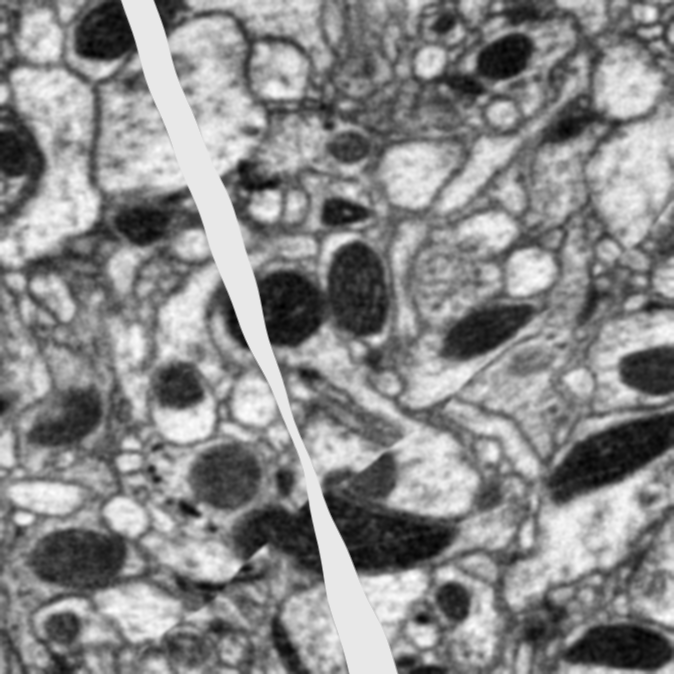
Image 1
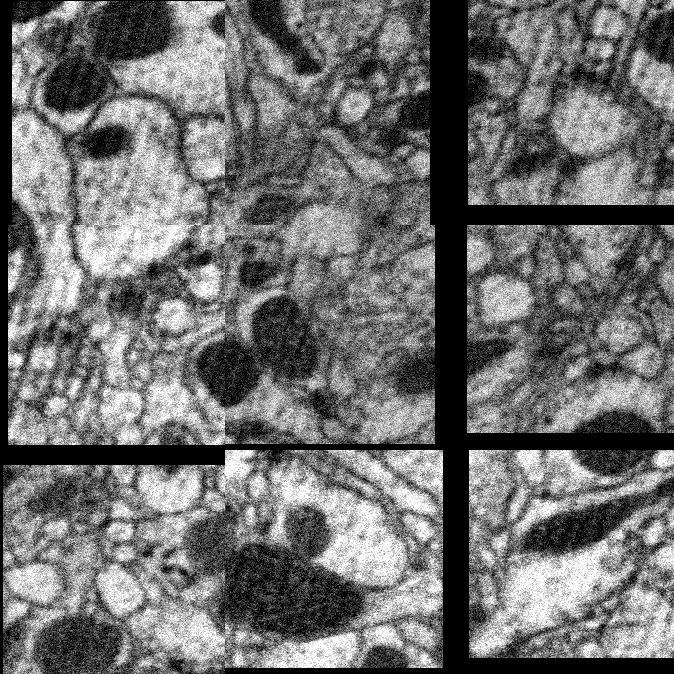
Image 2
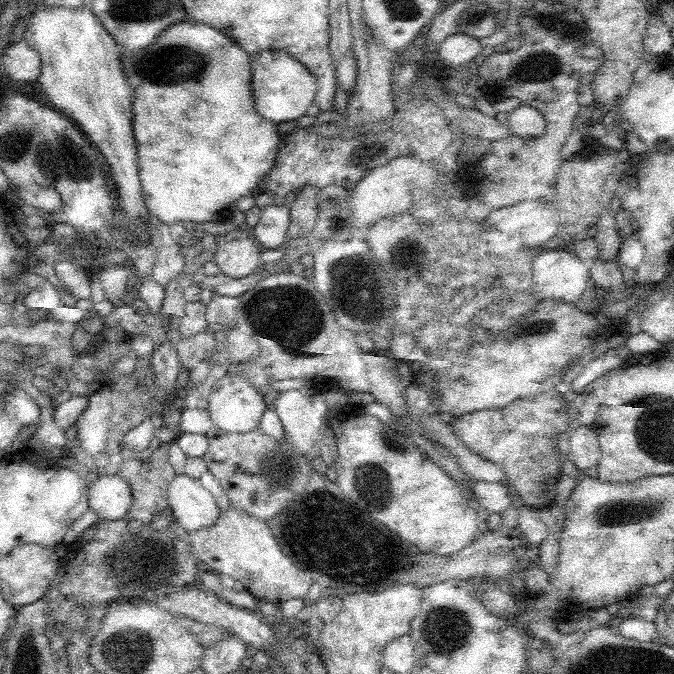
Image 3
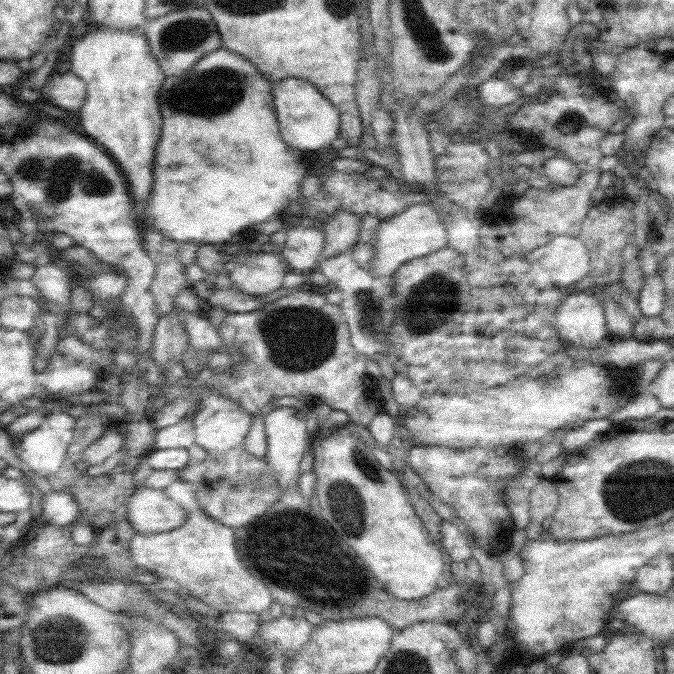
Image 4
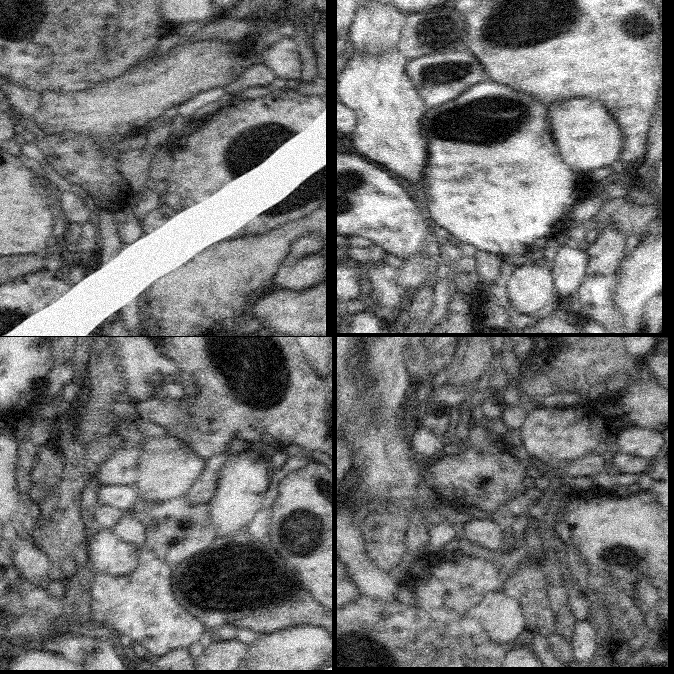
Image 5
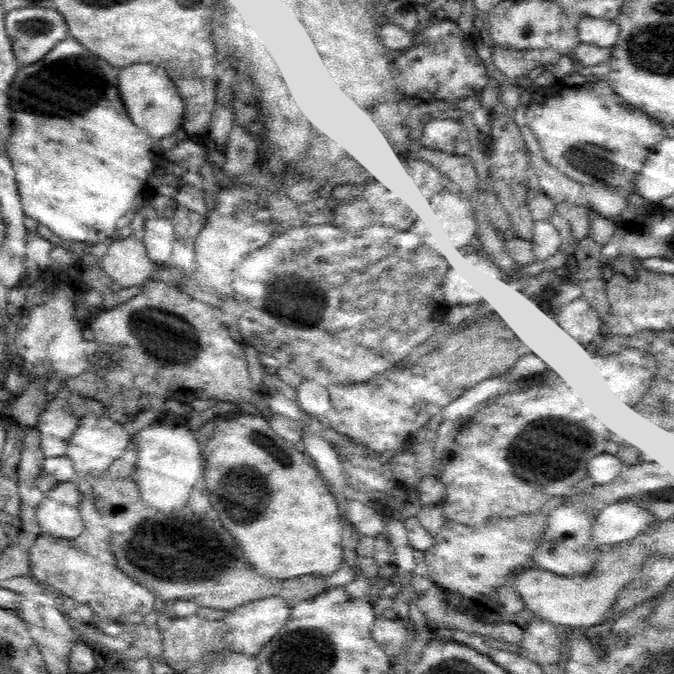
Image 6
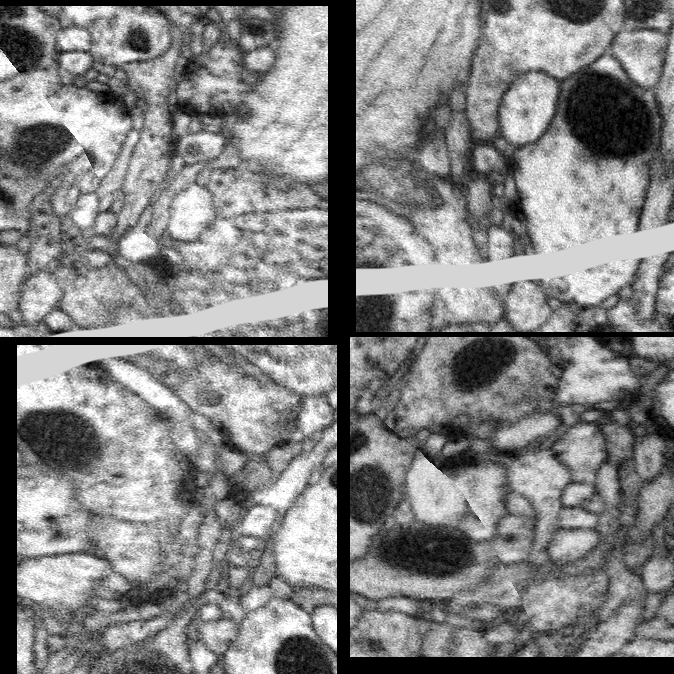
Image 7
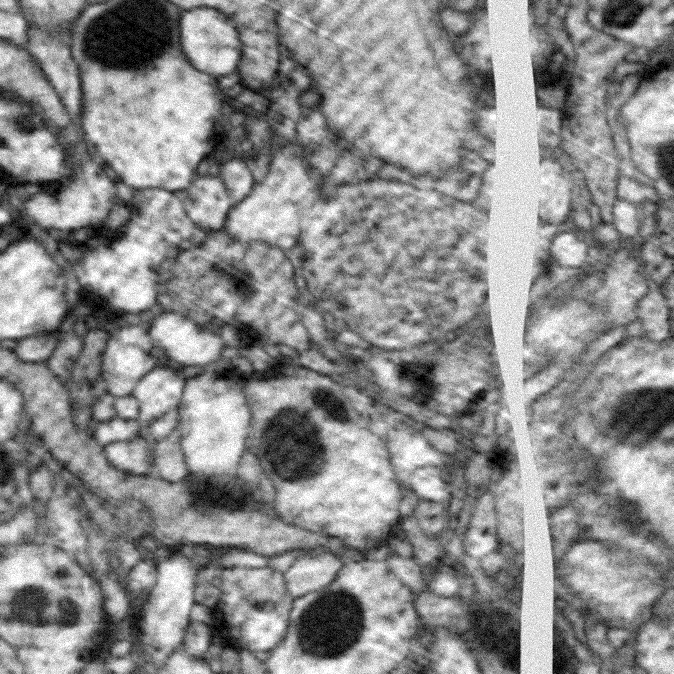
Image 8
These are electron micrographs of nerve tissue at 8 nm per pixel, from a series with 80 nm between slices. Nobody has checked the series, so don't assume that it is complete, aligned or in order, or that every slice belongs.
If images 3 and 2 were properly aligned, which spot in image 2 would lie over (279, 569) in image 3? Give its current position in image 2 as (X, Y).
(210, 644)

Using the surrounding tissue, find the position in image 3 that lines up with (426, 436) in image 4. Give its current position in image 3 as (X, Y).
(466, 405)

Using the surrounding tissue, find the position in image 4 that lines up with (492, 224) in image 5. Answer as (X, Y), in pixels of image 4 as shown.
(211, 214)

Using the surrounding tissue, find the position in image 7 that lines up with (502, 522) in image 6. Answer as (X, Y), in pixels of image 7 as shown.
(112, 513)

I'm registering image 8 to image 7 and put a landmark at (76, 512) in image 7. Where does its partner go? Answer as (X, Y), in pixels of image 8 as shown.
(613, 494)

